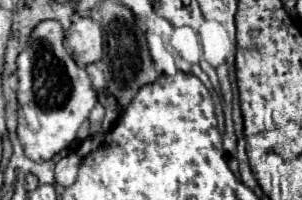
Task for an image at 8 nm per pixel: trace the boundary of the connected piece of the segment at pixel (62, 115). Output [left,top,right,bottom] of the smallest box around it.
[17,20,97,162]

